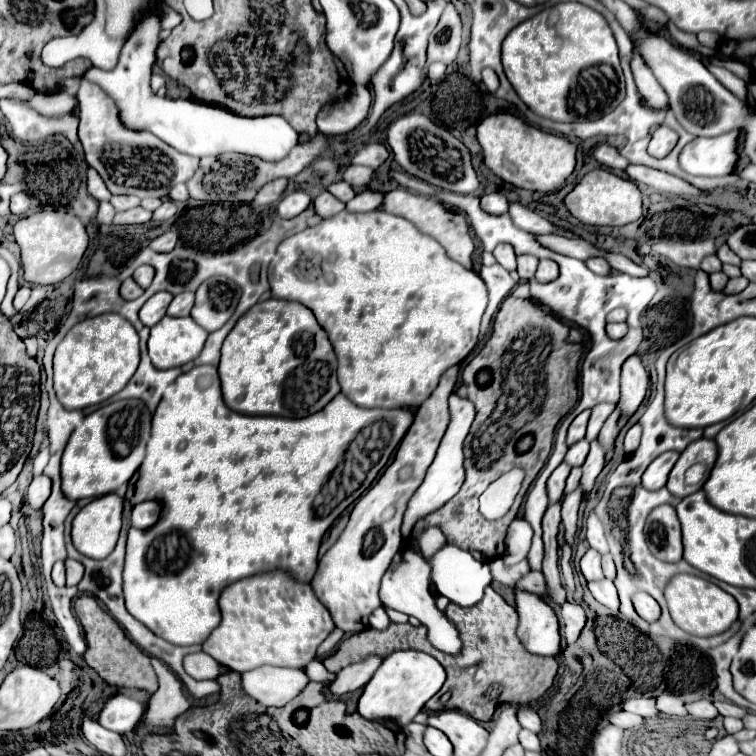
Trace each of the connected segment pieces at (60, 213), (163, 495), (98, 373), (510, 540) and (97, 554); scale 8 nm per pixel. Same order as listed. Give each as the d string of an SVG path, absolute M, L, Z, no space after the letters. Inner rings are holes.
M42 210L32 216L20 218L14 224L14 238L22 250L22 268L26 282L32 284L58 284L68 278L80 264L88 248L88 234L80 218L66 210Z
M194 366L194 368L192 368L192 370L188 370L188 372L184 372L184 374L180 374L180 376L178 376L178 378L176 378L176 380L174 380L174 382L172 382L172 384L170 384L170 386L168 386L168 388L166 388L166 392L164 392L164 396L162 396L162 400L160 400L160 404L158 404L158 408L156 408L156 416L154 416L154 422L152 422L152 438L150 438L150 442L148 442L148 448L146 448L146 458L144 458L144 462L142 462L142 466L140 466L140 468L138 468L138 478L136 478L136 482L134 482L134 490L136 490L136 494L126 494L126 498L128 498L128 502L142 502L142 500L156 500L156 502L160 502L160 506L162 506L162 514L160 514L160 520L158 520L158 522L156 522L156 524L154 524L154 526L152 526L152 528L148 528L148 530L136 530L136 528L130 528L130 530L128 530L128 540L126 540L126 562L124 562L124 572L122 572L122 578L124 578L124 586L122 586L122 592L124 592L124 602L126 602L126 610L128 610L128 612L130 612L130 614L132 614L132 616L134 616L134 618L136 618L136 620L138 620L138 622L142 622L142 624L144 624L144 626L146 626L146 628L148 628L148 630L152 630L152 632L154 632L154 634L156 634L156 636L160 636L160 638L164 638L164 640L168 640L168 642L172 642L172 644L178 644L178 646L190 646L190 644L202 644L202 642L204 642L204 640L206 640L206 638L208 638L208 636L210 636L210 632L212 632L212 630L214 630L214 628L216 628L216 626L218 626L218 624L220 624L220 608L218 608L218 598L220 598L220 592L222 592L222 590L224 590L224 588L226 588L226 586L230 586L230 584L232 584L232 582L238 582L238 580L242 580L242 578L248 578L248 576L254 576L254 574L262 574L262 572L272 572L272 570L278 570L278 568L280 568L280 570L288 570L288 574L292 574L292 578L296 578L296 582L310 582L310 580L312 580L312 574L314 574L314 570L316 570L316 560L318 560L318 546L320 546L320 542L322 542L322 536L324 536L324 534L326 534L326 530L328 530L328 528L330 528L330 526L332 526L332 522L322 522L322 520L318 520L318 518L316 518L316 516L320 516L320 518L322 518L322 516L330 516L330 514L332 514L332 512L334 512L334 520L336 520L336 518L338 518L338 516L340 516L340 514L342 514L342 512L344 512L344 510L346 510L346 508L348 508L348 506L350 506L350 504L352 504L352 502L356 502L356 500L358 500L358 498L360 498L360 494L364 494L364 492L366 492L366 488L368 488L368 486L372 486L372 482L374 482L374 480L376 480L376 476L378 476L378 472L380 472L380 470L382 470L382 468L384 468L384 466L386 466L386 464L388 464L388 460L390 460L390 456L392 456L392 452L395 452L395 450L396 450L396 449L397 449L397 447L398 447L398 445L399 445L399 443L400 443L400 442L401 442L401 440L402 440L402 438L403 438L403 437L404 437L404 436L405 436L405 434L406 434L406 432L407 432L407 431L408 431L408 426L410 426L410 422L412 422L412 418L414 418L414 416L412 416L412 414L410 414L410 412L408 412L408 410L404 410L404 408L396 408L396 410L380 410L380 408L372 408L372 410L370 410L370 408L360 408L360 406L356 406L356 404L354 404L354 402L350 402L350 400L348 400L348 398L346 398L346 396L344 396L344 394L342 394L342 392L340 392L340 394L338 394L338 396L336 396L336 398L334 398L334 400L332 400L332 402L328 402L328 406L326 406L326 408L324 408L324 410L320 410L320 412L316 412L316 414L310 414L310 416L306 416L306 418L282 418L282 416L271 416L271 415L257 415L257 416L249 416L249 415L246 415L246 414L238 414L238 412L232 412L232 410L230 410L230 408L228 408L228 406L226 406L226 404L224 404L224 400L222 400L222 392L220 392L220 380L218 380L218 370L216 370L216 366ZM372 432L378 432L378 436L376 436L376 438L372 438ZM356 452L358 452L358 454L362 454L362 452L364 452L364 460L362 460L362 456L360 456L360 458L356 458L356 456L354 456L354 454L356 454ZM344 454L352 454L352 456L354 456L354 460L356 460L356 464L354 464L354 460L350 460L350 466L352 466L352 470L346 470L346 466L344 466L344 458L342 458L342 456L344 456ZM334 468L336 468L336 470L340 470L340 472L350 472L350 476L348 476L348 478L346 478L346 480L350 480L350 482L352 482L352 484L350 484L350 486L344 486L344 490L342 490L342 486L338 486L338 484L340 484L340 482L342 482L342 478L344 478L344 474L332 474L332 470L334 470Z
M104 312L78 322L58 344L54 354L54 390L64 408L78 410L100 404L118 394L134 376L140 362L136 328L118 312Z
M516 518L510 524L508 534L504 538L506 544L506 556L502 558L504 566L514 566L520 560L524 560L530 550L530 540L532 540L532 528L522 518Z
M106 494L86 504L72 522L74 548L94 560L106 558L118 540L122 526L124 498L118 494Z

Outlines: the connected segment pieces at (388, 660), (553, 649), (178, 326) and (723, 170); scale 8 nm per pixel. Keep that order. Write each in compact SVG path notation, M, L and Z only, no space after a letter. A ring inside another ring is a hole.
M416 650L392 652L382 660L380 668L366 684L358 700L358 712L368 720L394 720L404 726L412 722L414 716L422 710L422 706L442 688L444 680L446 672L436 658Z
M514 588L518 628L516 636L522 646L536 656L560 654L560 626L552 606L540 596Z
M164 316L150 330L148 352L152 364L166 370L194 360L200 354L206 336L208 332L204 332L192 318Z
M738 130L718 138L694 138L680 152L680 166L692 176L728 176L738 164Z

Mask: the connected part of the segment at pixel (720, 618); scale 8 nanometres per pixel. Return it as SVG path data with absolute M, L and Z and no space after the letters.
M676 574L676 578L672 578L664 590L672 620L688 634L692 636L716 636L726 632L736 620L738 620L738 602L724 592L722 588L718 588L716 584L700 578L700 576L692 576L692 574Z

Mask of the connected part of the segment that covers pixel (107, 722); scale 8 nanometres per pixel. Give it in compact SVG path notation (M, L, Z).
M118 694L118 696L112 696L104 704L98 722L106 730L126 734L126 732L132 732L136 728L136 724L142 720L144 712L146 712L144 704L140 704L138 700L134 700L130 696Z

